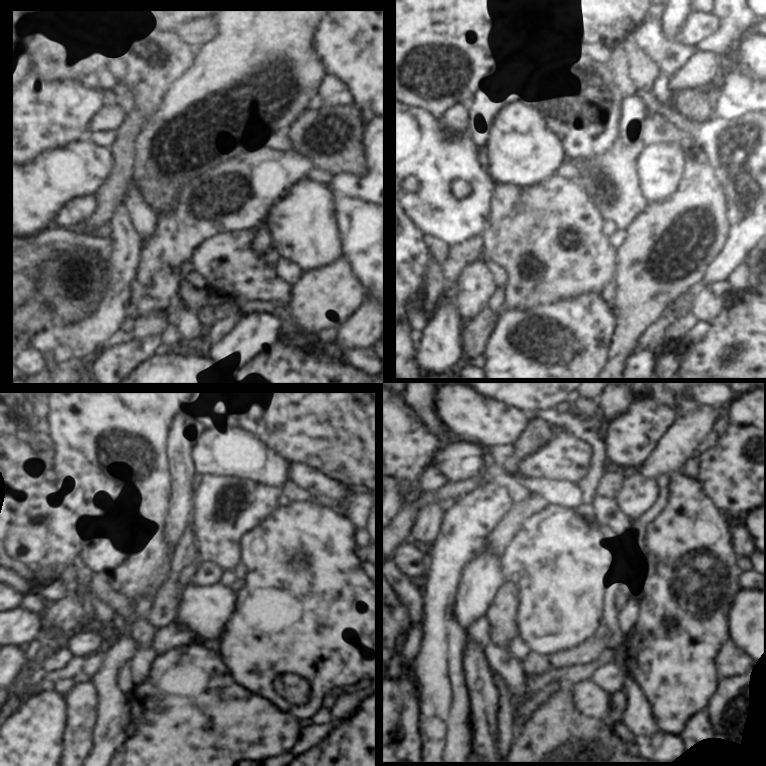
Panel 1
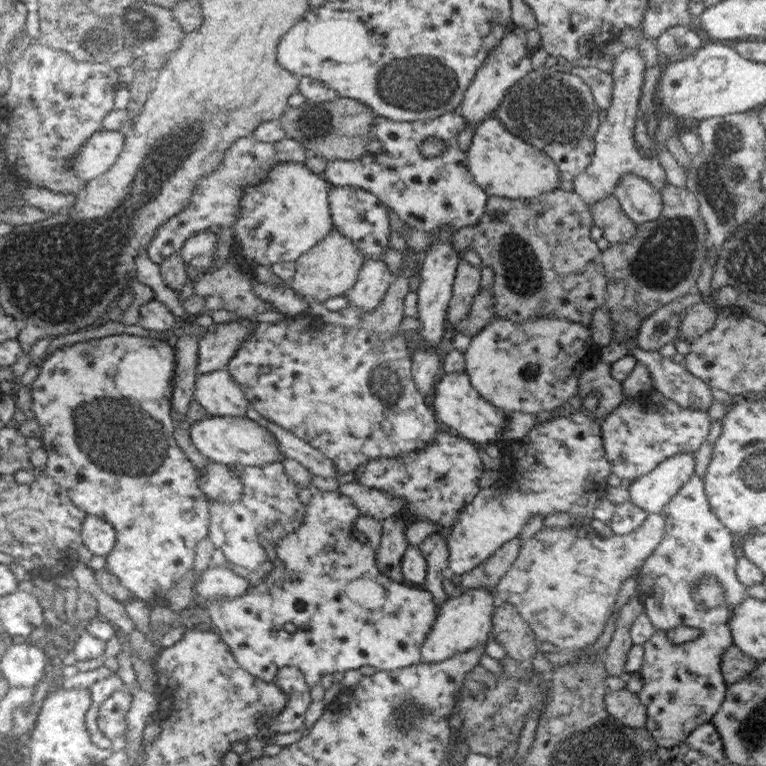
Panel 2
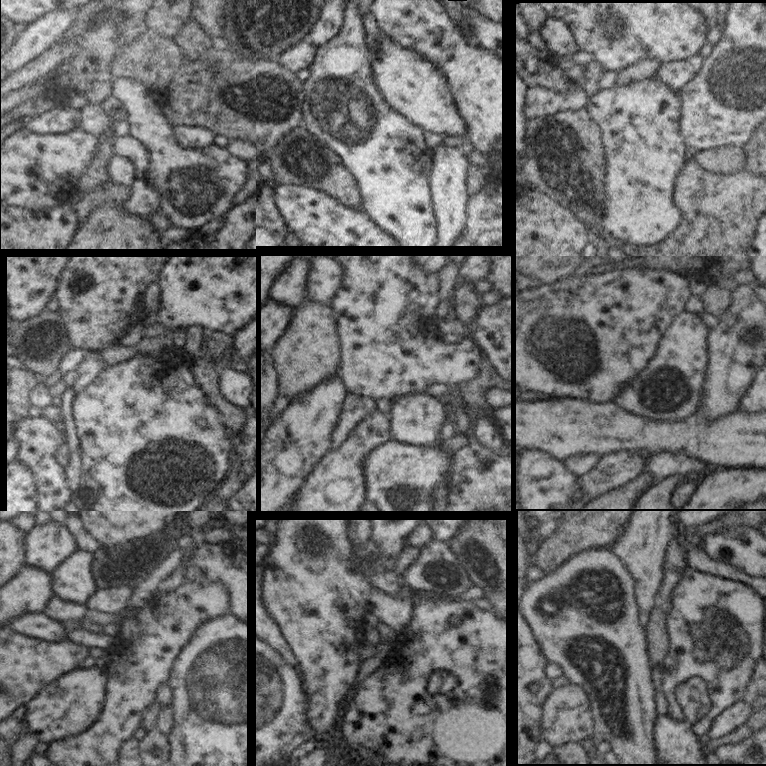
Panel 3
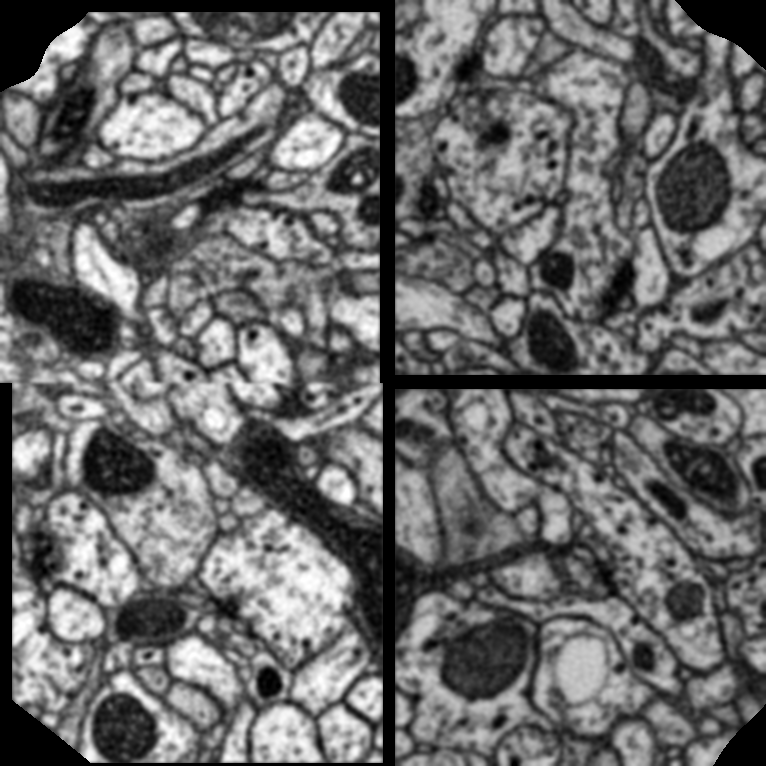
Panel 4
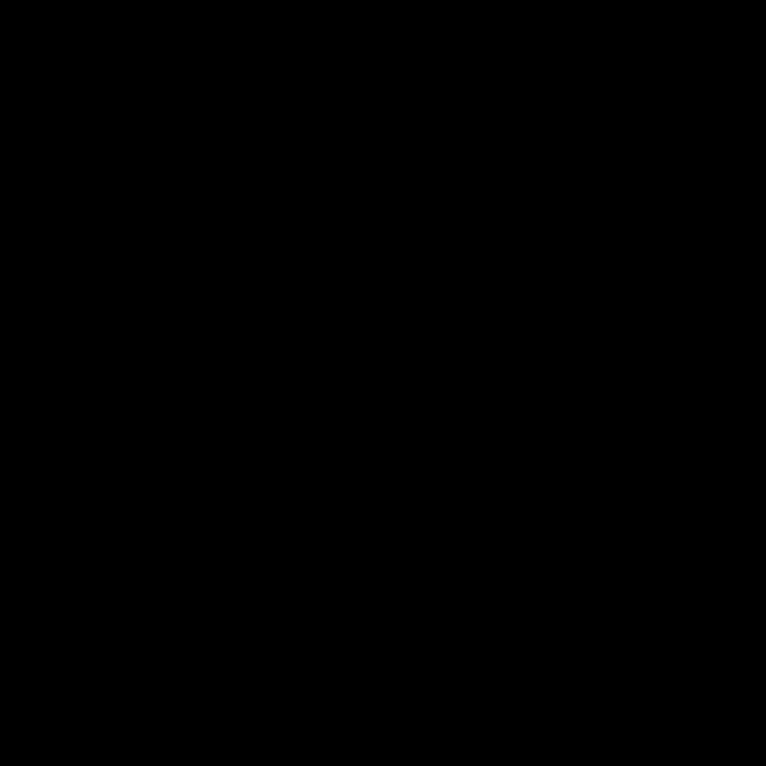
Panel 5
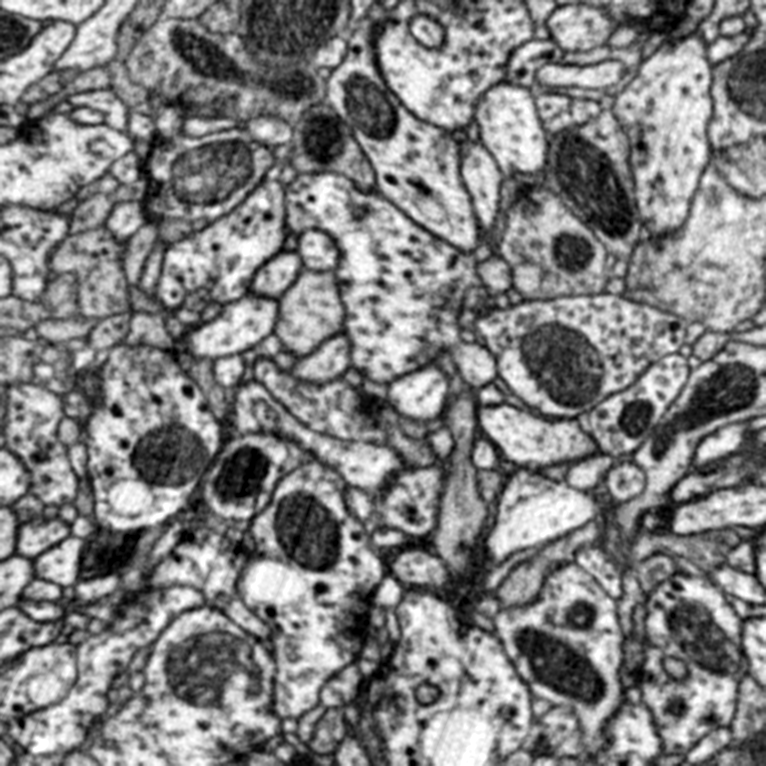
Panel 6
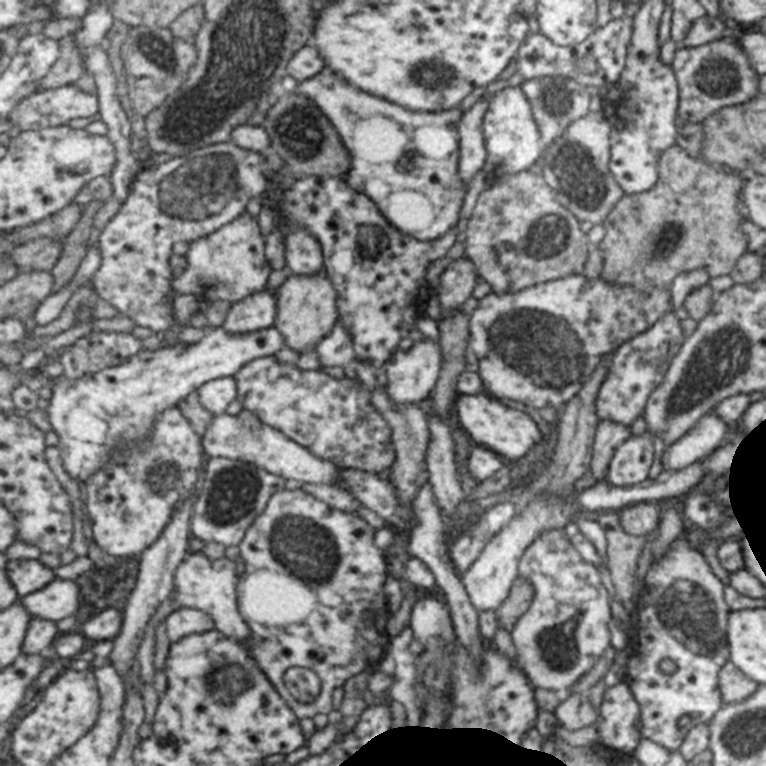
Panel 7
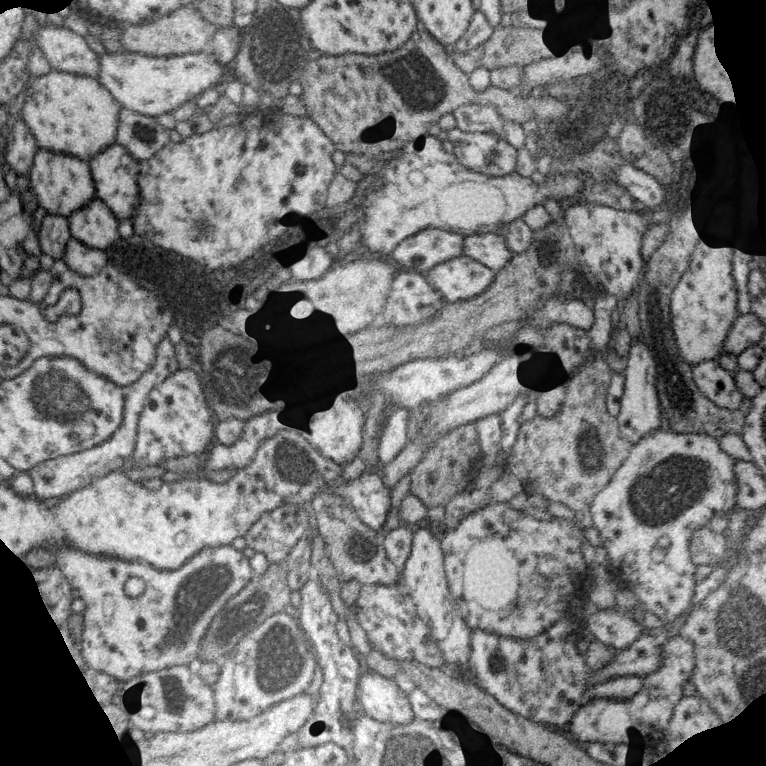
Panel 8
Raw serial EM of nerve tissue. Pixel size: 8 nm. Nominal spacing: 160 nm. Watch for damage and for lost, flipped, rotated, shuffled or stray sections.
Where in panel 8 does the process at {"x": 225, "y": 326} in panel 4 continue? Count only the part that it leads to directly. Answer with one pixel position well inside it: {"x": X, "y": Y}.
{"x": 492, "y": 251}

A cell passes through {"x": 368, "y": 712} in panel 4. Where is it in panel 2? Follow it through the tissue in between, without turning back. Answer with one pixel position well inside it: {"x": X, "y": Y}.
{"x": 20, "y": 613}

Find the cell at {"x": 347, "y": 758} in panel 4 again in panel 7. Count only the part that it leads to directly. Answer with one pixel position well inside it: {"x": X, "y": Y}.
{"x": 1, "y": 642}

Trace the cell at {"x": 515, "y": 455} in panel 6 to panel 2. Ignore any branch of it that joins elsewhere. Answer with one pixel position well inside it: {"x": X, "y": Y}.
{"x": 458, "y": 404}

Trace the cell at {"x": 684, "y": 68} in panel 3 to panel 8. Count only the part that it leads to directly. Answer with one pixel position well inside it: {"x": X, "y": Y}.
{"x": 754, "y": 494}

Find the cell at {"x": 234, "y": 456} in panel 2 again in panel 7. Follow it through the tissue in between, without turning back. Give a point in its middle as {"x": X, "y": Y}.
{"x": 242, "y": 437}

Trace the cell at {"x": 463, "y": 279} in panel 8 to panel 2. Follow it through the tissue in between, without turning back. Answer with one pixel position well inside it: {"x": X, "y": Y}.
{"x": 286, "y": 215}

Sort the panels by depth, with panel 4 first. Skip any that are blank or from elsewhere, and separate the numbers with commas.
4, 8, 3, 6, 7, 1, 2

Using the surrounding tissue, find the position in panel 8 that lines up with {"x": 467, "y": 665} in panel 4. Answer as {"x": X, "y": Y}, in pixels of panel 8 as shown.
{"x": 110, "y": 335}

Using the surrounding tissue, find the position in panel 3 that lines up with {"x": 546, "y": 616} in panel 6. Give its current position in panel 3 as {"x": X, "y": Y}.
{"x": 567, "y": 598}

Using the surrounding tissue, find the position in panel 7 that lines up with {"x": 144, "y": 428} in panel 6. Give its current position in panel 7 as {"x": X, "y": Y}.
{"x": 137, "y": 451}

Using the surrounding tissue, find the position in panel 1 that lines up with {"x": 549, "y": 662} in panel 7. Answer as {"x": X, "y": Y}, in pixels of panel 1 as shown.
{"x": 548, "y": 643}

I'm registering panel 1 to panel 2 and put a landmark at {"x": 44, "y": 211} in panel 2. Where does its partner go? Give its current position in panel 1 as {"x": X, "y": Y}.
{"x": 47, "y": 224}

